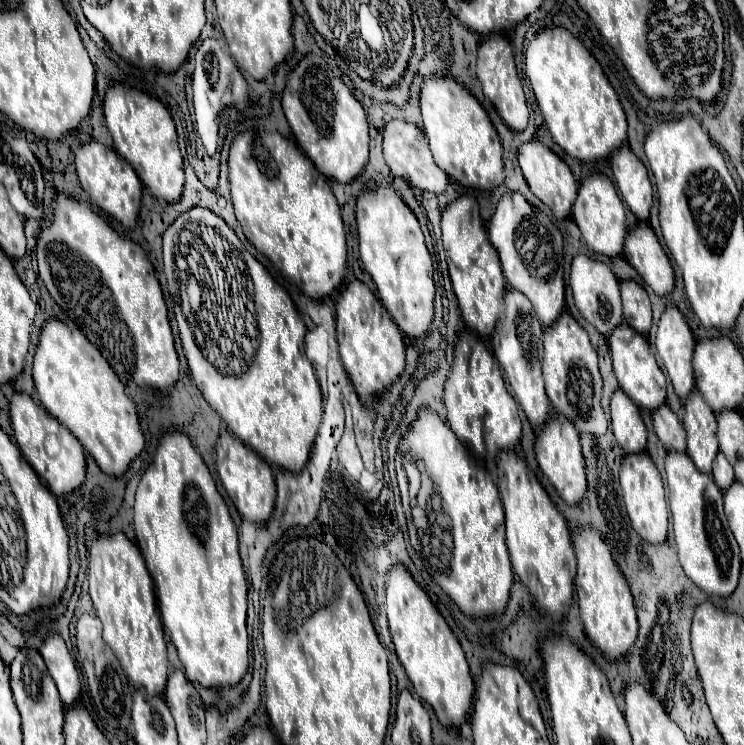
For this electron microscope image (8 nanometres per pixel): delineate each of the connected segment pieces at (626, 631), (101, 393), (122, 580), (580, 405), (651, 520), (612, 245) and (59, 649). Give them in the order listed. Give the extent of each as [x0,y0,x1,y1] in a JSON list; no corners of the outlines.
[[574,528,638,660],[32,320,144,476],[86,532,168,700],[542,312,608,436],[620,452,668,544],[572,174,628,258],[40,634,80,708]]

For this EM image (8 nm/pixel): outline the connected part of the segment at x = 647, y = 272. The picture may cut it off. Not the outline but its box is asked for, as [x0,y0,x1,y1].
[624,222,674,296]

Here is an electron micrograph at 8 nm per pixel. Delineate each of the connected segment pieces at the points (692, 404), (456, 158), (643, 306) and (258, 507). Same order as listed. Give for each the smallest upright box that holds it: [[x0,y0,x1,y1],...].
[[682,388,718,472],[420,78,504,192],[620,280,652,336],[216,432,276,526]]

